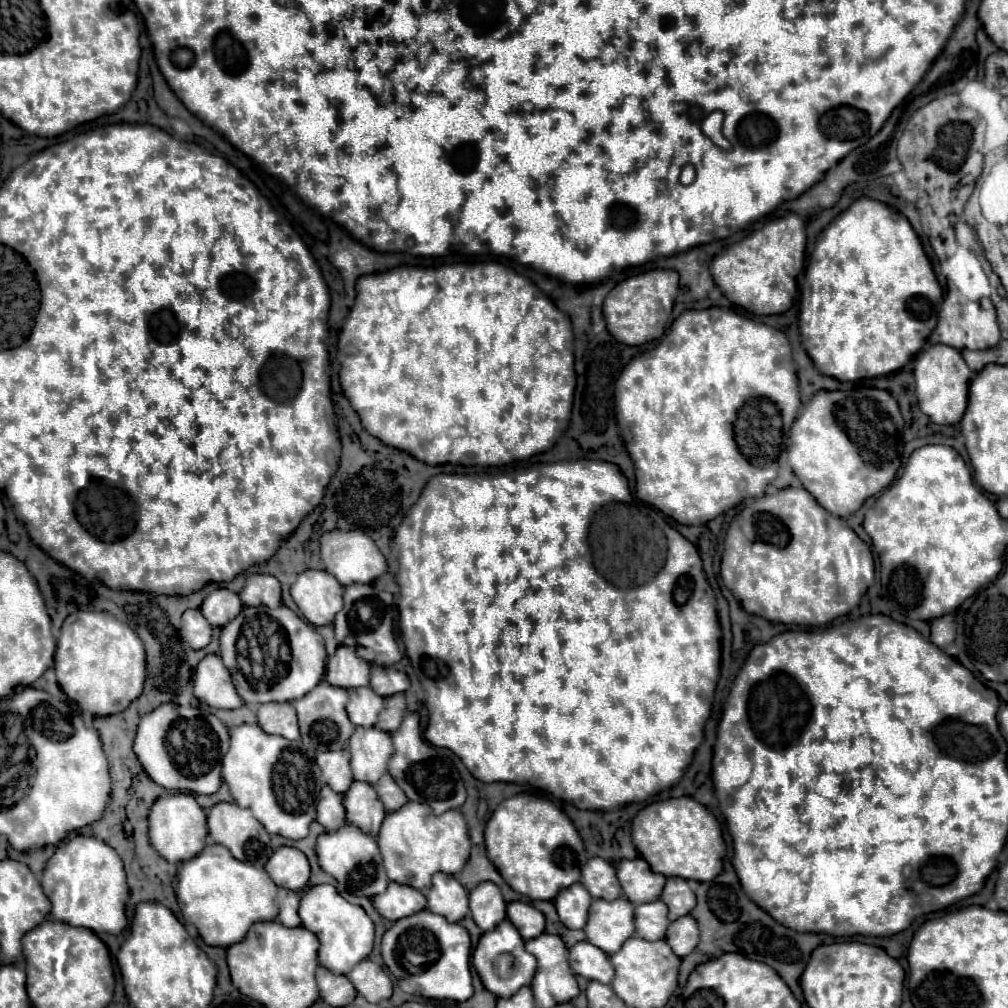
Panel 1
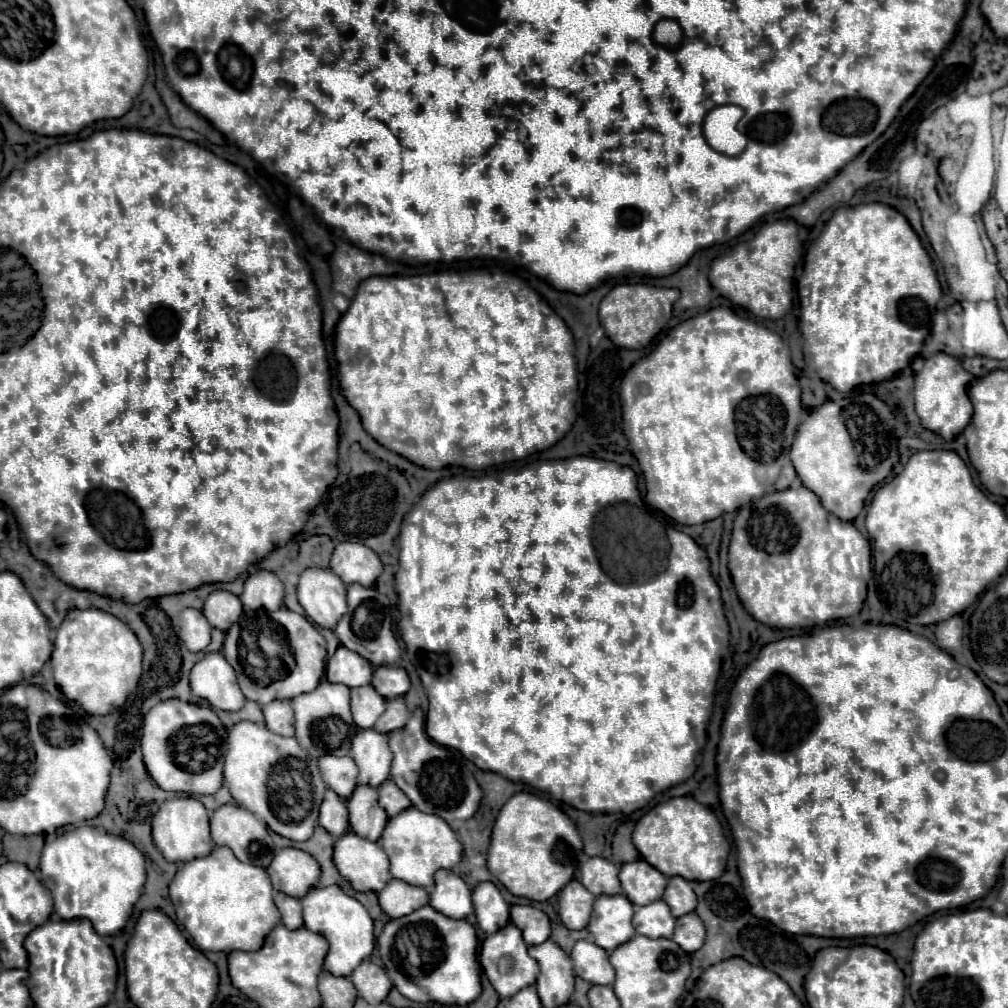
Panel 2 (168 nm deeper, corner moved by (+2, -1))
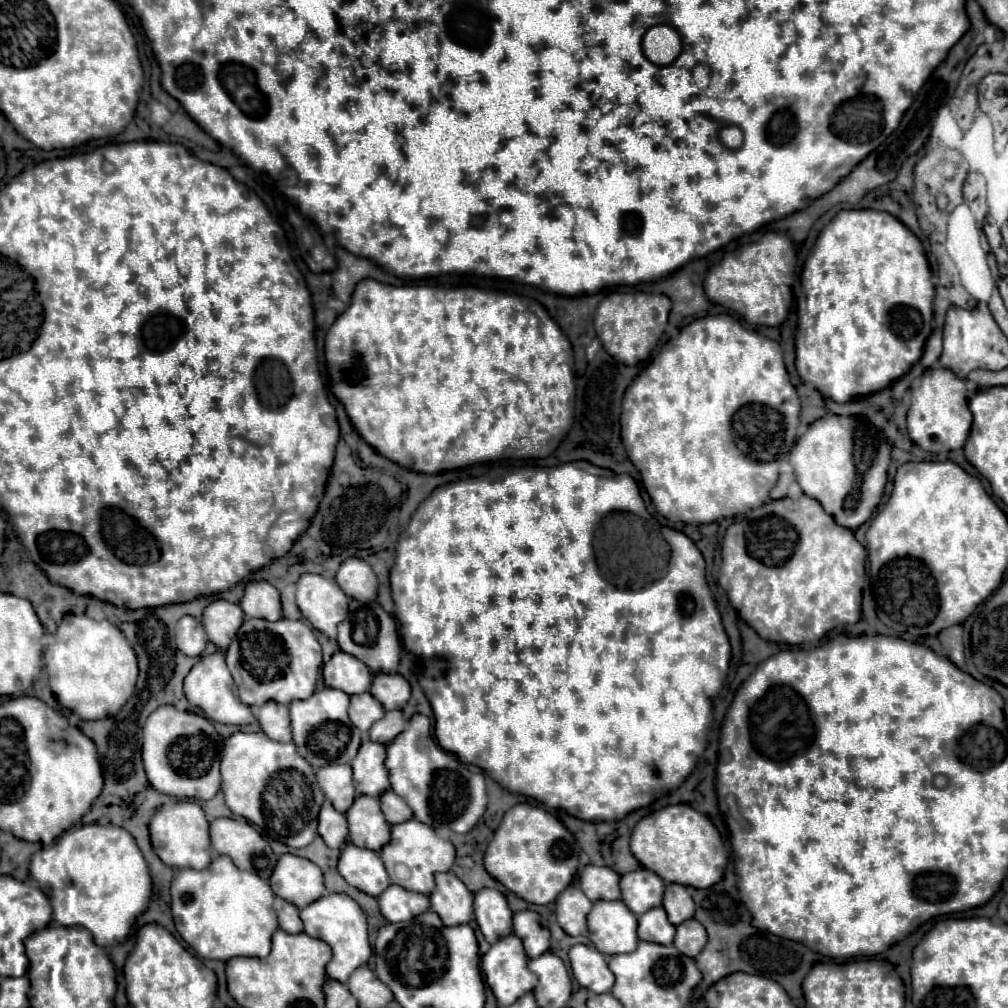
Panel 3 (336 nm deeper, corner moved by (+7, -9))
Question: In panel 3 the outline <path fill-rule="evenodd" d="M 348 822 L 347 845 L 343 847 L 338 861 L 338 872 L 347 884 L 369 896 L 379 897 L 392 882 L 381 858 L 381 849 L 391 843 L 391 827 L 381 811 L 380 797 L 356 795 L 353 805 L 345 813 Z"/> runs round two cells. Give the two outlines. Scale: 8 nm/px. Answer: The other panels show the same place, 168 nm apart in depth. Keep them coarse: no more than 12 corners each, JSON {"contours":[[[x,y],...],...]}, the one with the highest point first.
{"contours":[[[356,795],[345,813],[349,842],[381,851],[391,827],[380,797]],[[350,842],[338,872],[347,884],[379,897],[392,884],[380,851]]]}

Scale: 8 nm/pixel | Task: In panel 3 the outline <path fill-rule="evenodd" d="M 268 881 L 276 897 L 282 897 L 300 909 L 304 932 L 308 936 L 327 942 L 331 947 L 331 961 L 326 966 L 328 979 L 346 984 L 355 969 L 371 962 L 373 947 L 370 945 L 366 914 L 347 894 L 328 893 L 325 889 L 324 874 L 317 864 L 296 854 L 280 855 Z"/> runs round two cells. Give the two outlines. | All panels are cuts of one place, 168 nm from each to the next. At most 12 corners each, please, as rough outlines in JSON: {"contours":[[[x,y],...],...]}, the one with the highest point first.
{"contours":[[[280,855],[268,881],[298,909],[328,894],[321,868]],[[344,893],[300,909],[332,950],[326,977],[346,984],[371,962],[368,919]]]}

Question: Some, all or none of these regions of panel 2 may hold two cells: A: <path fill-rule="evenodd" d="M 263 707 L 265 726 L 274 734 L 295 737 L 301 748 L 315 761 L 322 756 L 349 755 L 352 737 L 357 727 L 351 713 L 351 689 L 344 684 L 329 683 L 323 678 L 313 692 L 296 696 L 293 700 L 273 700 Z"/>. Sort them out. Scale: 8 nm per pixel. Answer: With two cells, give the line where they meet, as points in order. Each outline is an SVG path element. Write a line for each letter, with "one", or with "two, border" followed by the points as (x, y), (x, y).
A: two, border (291, 701), (290, 704), (294, 713), (295, 736)

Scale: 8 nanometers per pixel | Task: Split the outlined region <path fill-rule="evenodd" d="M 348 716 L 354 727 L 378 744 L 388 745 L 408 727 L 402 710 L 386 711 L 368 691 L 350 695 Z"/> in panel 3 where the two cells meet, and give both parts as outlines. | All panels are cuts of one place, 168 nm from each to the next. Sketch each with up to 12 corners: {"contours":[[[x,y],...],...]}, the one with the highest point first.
{"contours":[[[370,692],[350,695],[348,716],[367,735],[385,708]],[[402,710],[385,711],[367,736],[388,745],[408,727]]]}

